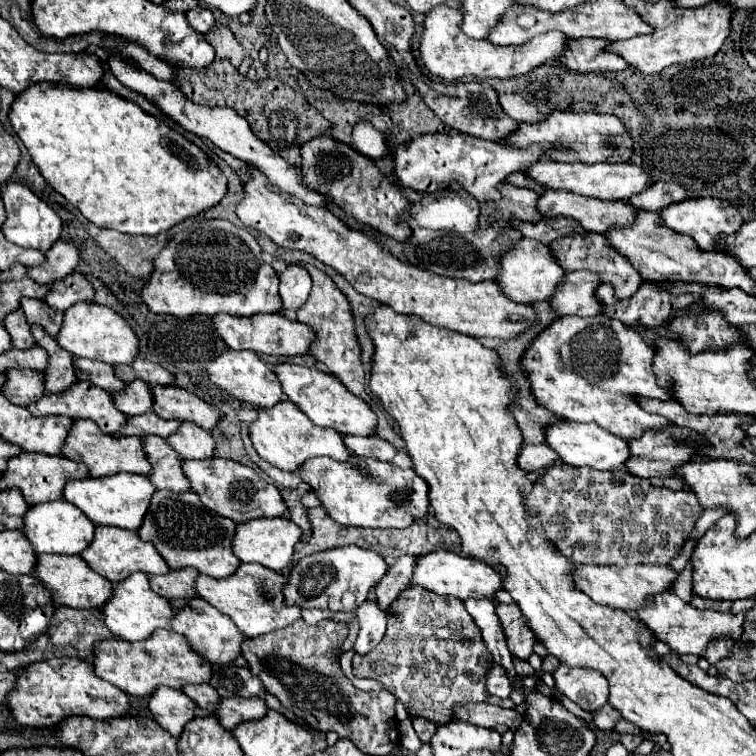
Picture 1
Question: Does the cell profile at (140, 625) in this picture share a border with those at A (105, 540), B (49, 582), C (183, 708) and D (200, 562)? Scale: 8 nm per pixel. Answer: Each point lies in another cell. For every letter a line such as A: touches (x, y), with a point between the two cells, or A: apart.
A: touches (132, 574)
B: touches (110, 597)
C: apart
D: apart

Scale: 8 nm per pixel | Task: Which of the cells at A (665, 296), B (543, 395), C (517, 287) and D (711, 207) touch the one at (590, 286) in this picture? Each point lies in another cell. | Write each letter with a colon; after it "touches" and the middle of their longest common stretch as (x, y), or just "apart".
A: touches (599, 300)
B: touches (581, 316)
C: touches (559, 287)
D: apart

